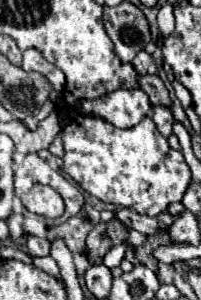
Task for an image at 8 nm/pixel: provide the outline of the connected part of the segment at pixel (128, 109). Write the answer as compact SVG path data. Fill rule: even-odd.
M114 90L94 100L80 100L74 106L84 116L98 116L116 128L132 128L150 114L150 100L144 90Z

